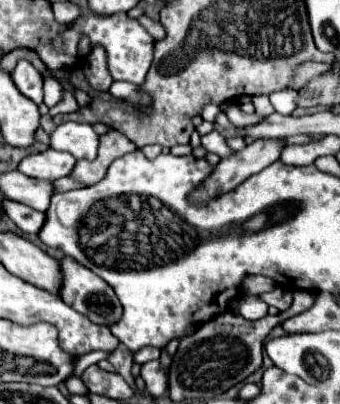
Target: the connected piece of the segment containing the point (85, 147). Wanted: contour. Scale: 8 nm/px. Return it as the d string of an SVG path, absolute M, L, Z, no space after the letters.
M63 122L51 134L51 148L73 154L73 158L93 160L97 156L99 136L89 124L81 122Z

